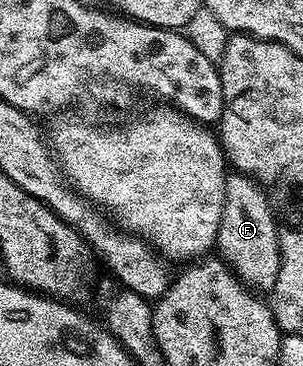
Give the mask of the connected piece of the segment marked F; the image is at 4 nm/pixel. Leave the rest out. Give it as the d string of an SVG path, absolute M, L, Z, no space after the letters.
M230 173L225 180L223 216L219 220L215 250L237 273L237 279L254 292L271 292L275 288L275 280L279 280L281 249L278 225L264 188L245 174Z

